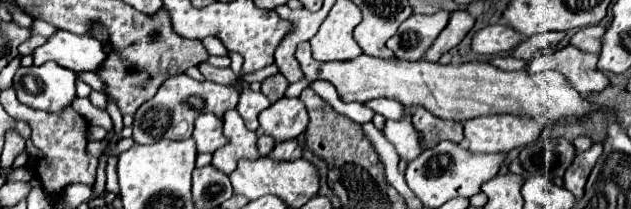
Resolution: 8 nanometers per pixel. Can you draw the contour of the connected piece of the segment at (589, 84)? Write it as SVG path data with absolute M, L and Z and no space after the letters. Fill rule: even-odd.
M567 45L555 53L537 55L533 61L529 61L527 71L541 73L555 69L563 73L583 97L587 97L589 93L603 91L609 85L609 79L597 69L597 59L599 57L593 53L583 53L577 47Z

